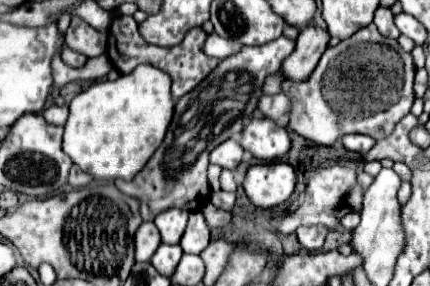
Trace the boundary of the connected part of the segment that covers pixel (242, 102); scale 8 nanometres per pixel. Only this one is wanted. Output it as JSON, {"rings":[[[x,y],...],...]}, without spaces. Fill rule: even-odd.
{"rings":[[[286,36],[262,46],[244,46],[238,54],[222,60],[204,82],[176,102],[172,124],[156,154],[134,180],[116,180],[118,190],[140,198],[140,212],[144,220],[154,220],[160,212],[170,208],[198,210],[206,204],[210,196],[210,186],[206,180],[210,152],[224,140],[242,132],[242,126],[246,126],[246,122],[252,118],[256,102],[262,96],[260,88],[264,78],[278,72],[294,48],[296,42],[288,40]],[[196,148],[200,150],[194,154]]]}

